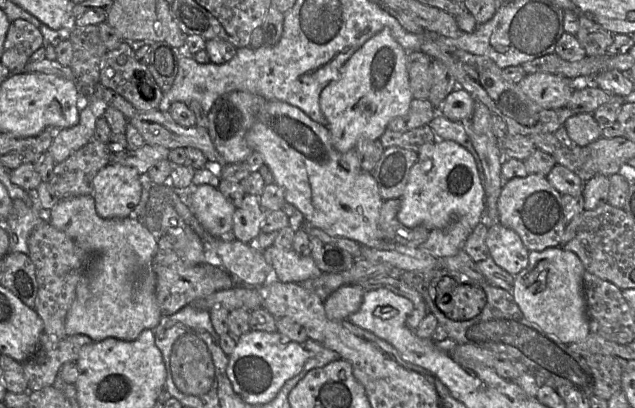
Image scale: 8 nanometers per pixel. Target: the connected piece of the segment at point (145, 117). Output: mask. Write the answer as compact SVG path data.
M151 110L138 112L128 120L142 135L145 143L163 146L169 150L193 147L199 149L215 169L226 163L215 149L207 129L202 127L182 127L175 123L167 111Z

